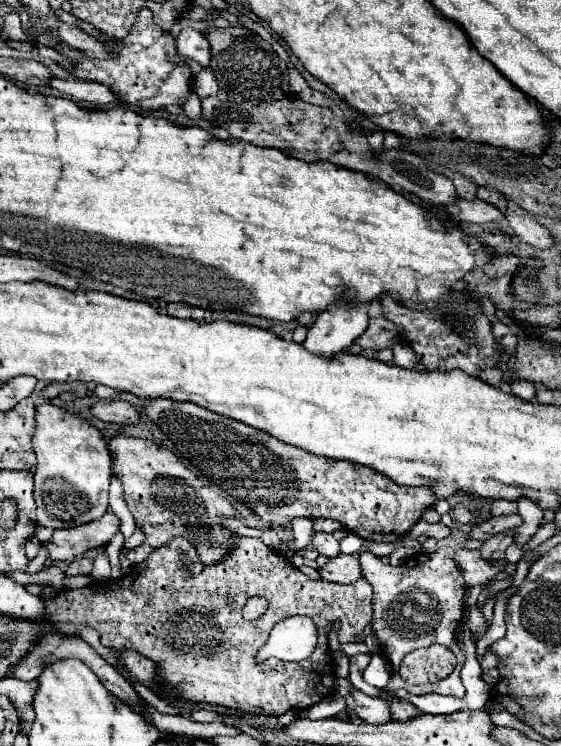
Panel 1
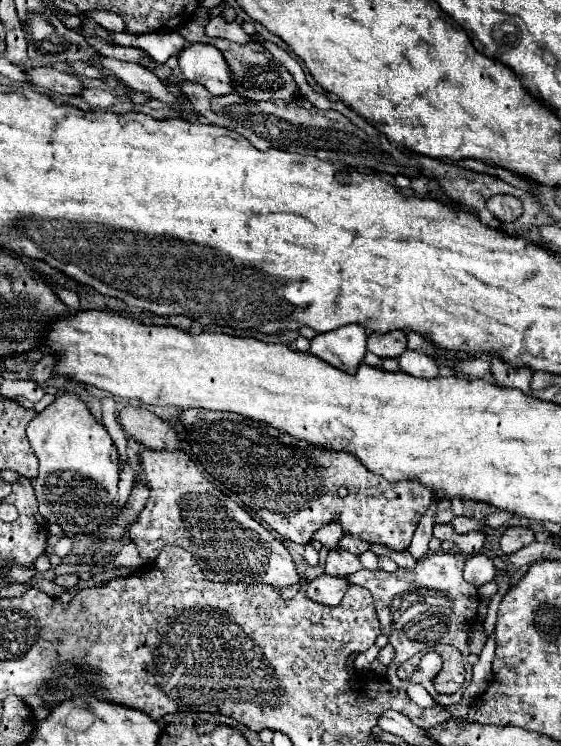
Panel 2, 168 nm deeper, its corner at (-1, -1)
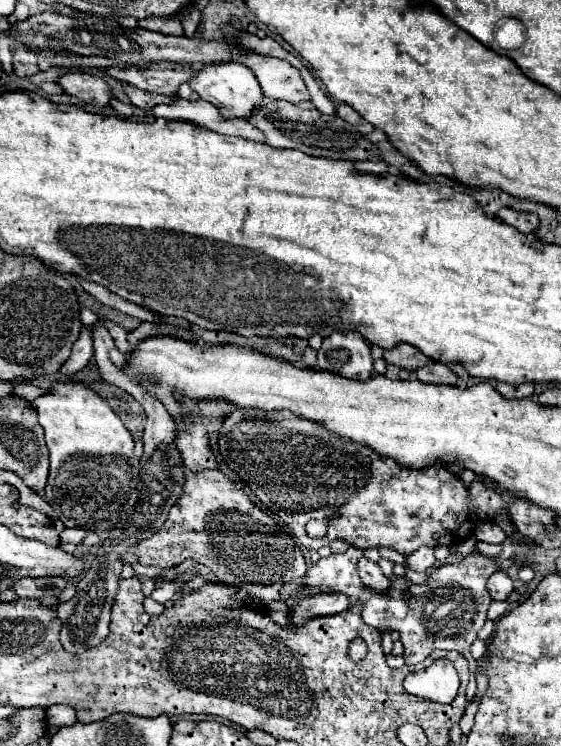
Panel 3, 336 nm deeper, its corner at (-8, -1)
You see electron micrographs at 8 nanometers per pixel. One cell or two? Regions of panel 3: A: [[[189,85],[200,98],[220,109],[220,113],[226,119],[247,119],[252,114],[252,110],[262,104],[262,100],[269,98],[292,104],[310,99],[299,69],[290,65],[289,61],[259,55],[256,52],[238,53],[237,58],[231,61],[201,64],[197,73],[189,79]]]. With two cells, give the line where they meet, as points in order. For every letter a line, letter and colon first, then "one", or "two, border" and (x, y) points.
A: two, border (235, 59), (241, 62), (253, 74), (262, 94), (266, 98)

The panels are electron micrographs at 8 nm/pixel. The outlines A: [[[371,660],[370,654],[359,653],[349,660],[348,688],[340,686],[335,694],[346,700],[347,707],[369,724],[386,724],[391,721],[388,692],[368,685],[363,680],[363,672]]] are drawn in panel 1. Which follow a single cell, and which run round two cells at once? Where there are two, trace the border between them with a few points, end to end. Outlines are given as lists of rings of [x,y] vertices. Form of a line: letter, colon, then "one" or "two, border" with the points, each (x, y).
A: two, border (351, 686), (353, 685), (367, 694), (386, 699)

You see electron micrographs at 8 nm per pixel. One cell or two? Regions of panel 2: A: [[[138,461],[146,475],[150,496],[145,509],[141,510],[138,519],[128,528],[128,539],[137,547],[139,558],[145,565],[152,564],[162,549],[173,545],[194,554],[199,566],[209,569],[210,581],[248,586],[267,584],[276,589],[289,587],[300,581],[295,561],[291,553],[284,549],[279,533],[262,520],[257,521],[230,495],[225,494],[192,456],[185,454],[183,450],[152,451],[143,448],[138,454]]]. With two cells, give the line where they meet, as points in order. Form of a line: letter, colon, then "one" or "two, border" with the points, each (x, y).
A: one

